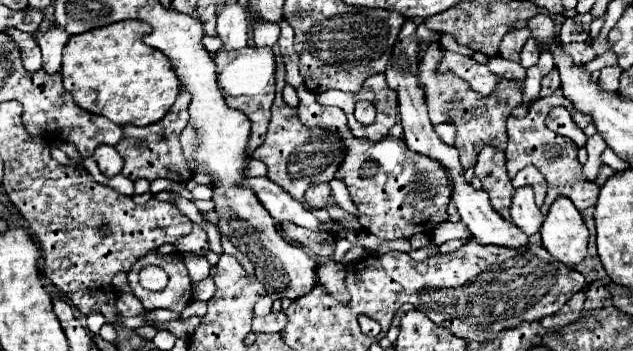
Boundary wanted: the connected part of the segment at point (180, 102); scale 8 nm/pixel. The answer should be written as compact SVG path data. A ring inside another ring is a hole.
M180 91L176 103L172 105L172 109L168 111L168 115L154 123L154 125L148 125L144 129L138 129L136 125L124 125L124 137L122 141L116 145L116 151L122 155L124 159L124 167L122 167L122 175L136 181L136 179L148 179L148 181L154 181L158 177L164 177L164 179L172 179L172 181L178 181L178 183L186 183L192 173L188 169L188 163L184 161L182 157L182 149L180 149L180 141L178 141L178 135L180 135L180 129L184 129L186 121L188 121L188 93Z

